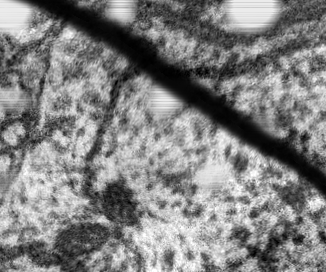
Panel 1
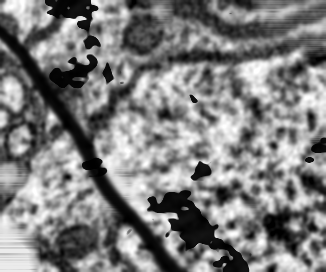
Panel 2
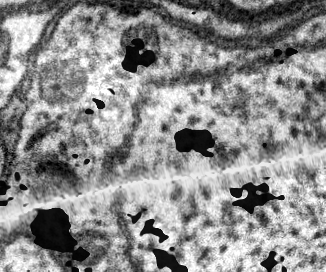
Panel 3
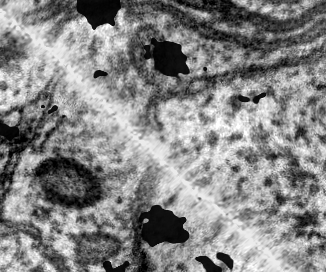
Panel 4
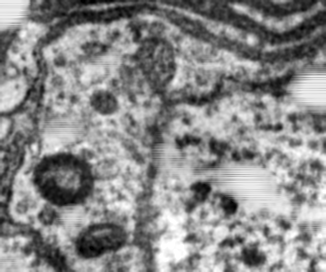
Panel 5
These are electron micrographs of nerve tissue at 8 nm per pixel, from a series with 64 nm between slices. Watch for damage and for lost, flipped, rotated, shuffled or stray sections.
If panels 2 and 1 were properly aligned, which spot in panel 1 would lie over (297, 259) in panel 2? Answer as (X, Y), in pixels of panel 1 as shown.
(319, 231)

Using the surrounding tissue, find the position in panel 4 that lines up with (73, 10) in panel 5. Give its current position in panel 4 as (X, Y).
(70, 11)

